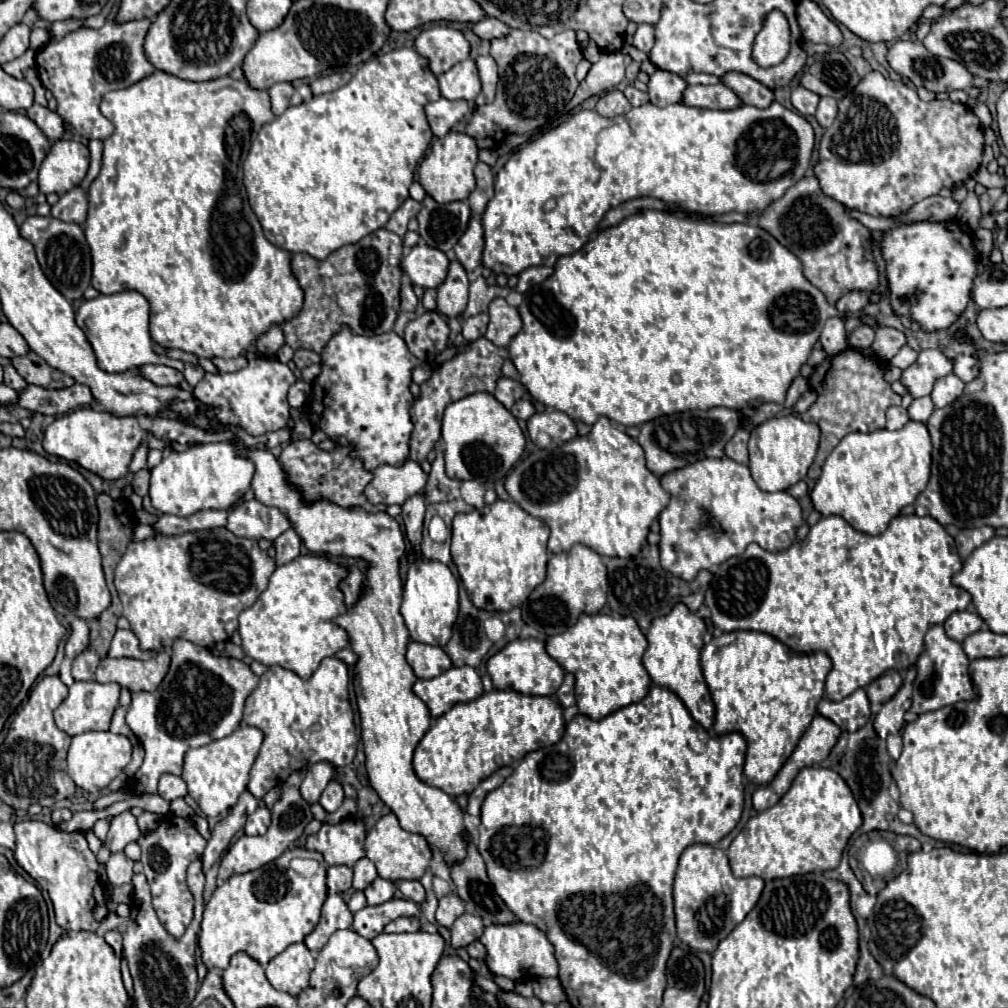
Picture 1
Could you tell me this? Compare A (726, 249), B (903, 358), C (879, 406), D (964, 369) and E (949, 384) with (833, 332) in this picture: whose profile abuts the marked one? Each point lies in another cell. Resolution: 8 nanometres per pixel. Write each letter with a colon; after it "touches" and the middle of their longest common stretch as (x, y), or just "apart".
A: touches (823, 326)
B: apart
C: touches (838, 352)
D: apart
E: apart

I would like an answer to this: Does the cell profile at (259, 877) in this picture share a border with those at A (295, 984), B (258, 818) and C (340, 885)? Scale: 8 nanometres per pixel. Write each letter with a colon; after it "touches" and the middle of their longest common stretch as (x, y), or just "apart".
A: touches (283, 951)
B: apart
C: touches (325, 880)

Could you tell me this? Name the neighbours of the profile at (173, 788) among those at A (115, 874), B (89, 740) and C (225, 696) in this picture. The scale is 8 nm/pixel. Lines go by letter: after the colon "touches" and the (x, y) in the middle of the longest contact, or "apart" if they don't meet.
A: apart
B: apart
C: touches (163, 775)

